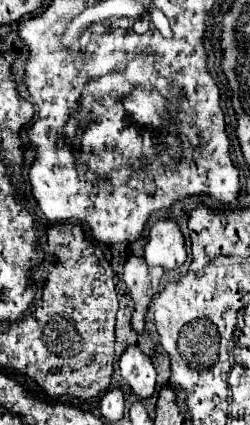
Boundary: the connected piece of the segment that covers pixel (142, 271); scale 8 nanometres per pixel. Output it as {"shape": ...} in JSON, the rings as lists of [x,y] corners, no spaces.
{"shape":[[[131,256],[123,266],[121,278],[127,284],[135,302],[135,314],[131,320],[135,332],[141,332],[145,326],[145,312],[149,302],[157,294],[161,276],[163,276],[163,268],[149,268],[141,256]]]}

